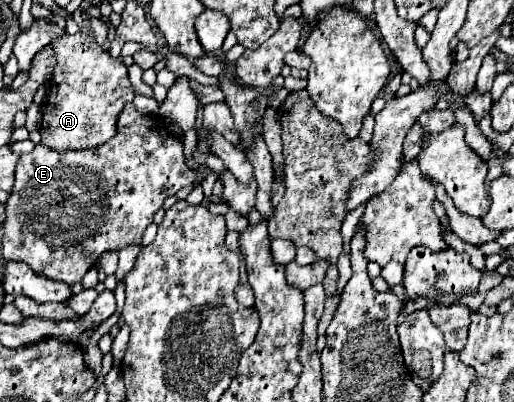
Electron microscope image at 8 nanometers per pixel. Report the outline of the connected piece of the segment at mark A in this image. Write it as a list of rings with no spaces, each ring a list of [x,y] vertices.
[[[84,18],[82,28],[74,36],[60,36],[52,42],[54,50],[58,52],[58,64],[52,72],[52,84],[50,84],[50,96],[44,108],[44,118],[40,126],[42,134],[42,144],[50,150],[84,150],[84,148],[96,148],[110,138],[116,136],[116,122],[120,116],[120,110],[128,102],[134,100],[134,88],[128,80],[128,68],[120,58],[112,58],[92,36],[90,32],[90,22]]]

